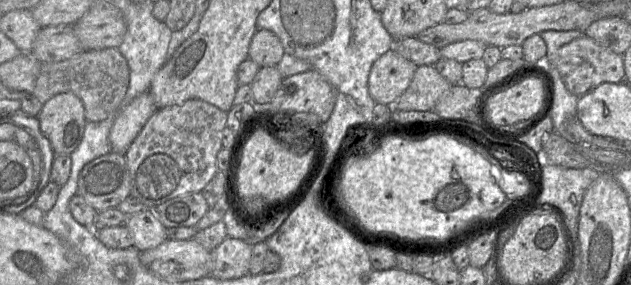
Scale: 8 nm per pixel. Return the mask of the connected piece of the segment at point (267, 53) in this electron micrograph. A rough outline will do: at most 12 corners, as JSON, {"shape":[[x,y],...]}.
{"shape":[[257,30],[249,58],[276,66],[285,54],[278,36]]}

